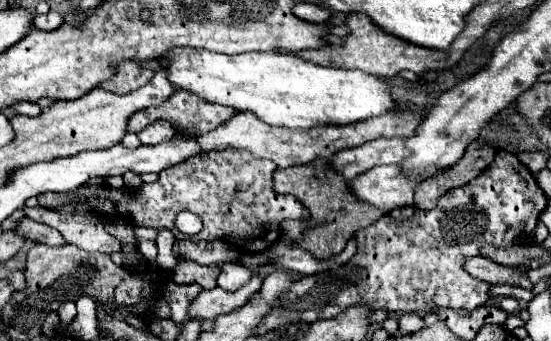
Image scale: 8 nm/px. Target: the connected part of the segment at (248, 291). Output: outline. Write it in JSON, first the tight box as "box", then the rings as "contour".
{"box":[190,274,262,320],"contour":[[[252,274],[252,278],[236,292],[228,292],[220,286],[212,290],[204,290],[196,300],[190,304],[190,318],[200,318],[200,320],[212,320],[218,314],[226,314],[234,308],[244,306],[244,302],[250,300],[254,292],[258,292],[262,286],[262,278],[258,274]]]}

